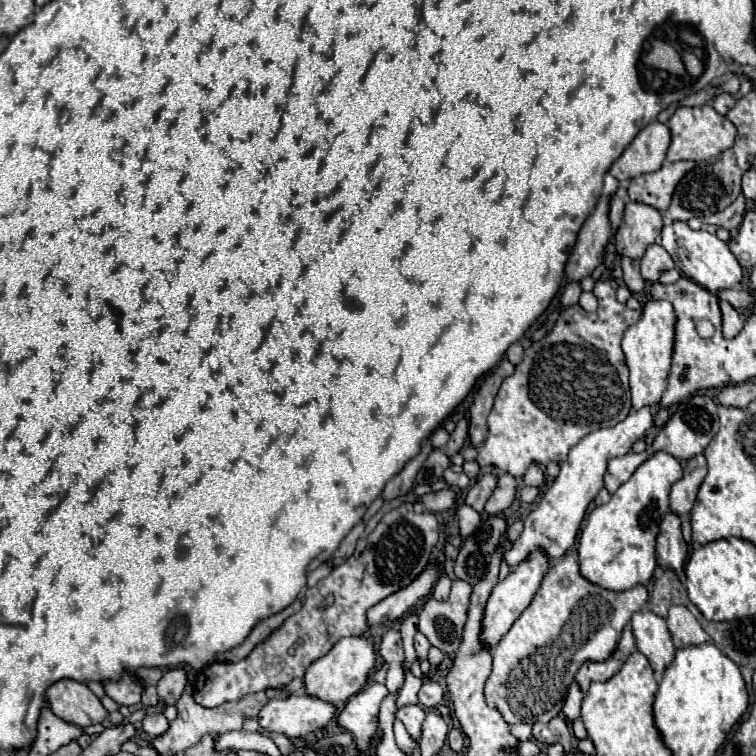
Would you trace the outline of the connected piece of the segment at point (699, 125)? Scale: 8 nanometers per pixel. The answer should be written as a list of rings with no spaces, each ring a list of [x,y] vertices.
[[[711,105],[701,107],[677,107],[671,115],[667,127],[671,129],[671,145],[667,151],[667,161],[697,161],[705,163],[719,157],[725,149],[735,143],[735,127],[727,121],[727,117],[717,115]]]

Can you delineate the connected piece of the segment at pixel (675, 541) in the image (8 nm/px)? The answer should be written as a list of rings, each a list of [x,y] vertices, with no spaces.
[[[669,511],[661,523],[661,531],[657,537],[657,557],[661,567],[669,567],[673,571],[685,565],[687,543],[681,535],[681,517],[673,511]]]

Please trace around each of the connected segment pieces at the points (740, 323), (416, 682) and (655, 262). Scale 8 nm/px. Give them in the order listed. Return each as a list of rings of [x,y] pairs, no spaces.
[[[721,301],[721,313],[723,313],[723,337],[733,339],[749,319],[749,313],[739,313],[735,307],[731,307],[727,301]]]
[[[410,671],[405,673],[405,680],[403,687],[399,692],[397,698],[397,708],[403,707],[403,705],[418,703],[418,692],[422,686],[422,682],[419,678],[415,677]]]
[[[649,245],[647,253],[641,259],[641,277],[645,281],[657,281],[663,271],[669,271],[675,267],[675,261],[661,245]]]

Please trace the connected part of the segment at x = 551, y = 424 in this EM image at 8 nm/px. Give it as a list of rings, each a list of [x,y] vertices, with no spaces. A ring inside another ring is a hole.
[[[613,279],[595,283],[595,297],[599,299],[599,307],[595,313],[583,311],[579,305],[569,307],[561,313],[553,329],[541,339],[535,341],[529,349],[525,349],[523,361],[515,365],[513,375],[505,377],[497,397],[493,411],[487,419],[489,433],[481,443],[477,463],[481,467],[499,467],[501,471],[511,473],[513,477],[521,477],[531,463],[547,465],[549,461],[565,461],[565,455],[573,445],[577,445],[585,435],[603,429],[615,427],[621,423],[631,411],[631,393],[629,393],[629,369],[625,365],[625,357],[621,351],[623,333],[635,325],[641,317],[639,311],[629,309],[627,305],[615,299],[617,283]]]

